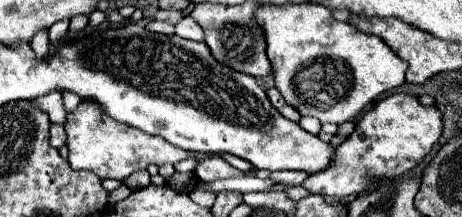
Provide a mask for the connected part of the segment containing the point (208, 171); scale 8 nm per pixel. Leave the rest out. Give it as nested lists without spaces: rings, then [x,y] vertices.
[[[220,155],[214,157],[206,157],[204,161],[198,163],[198,167],[194,169],[196,177],[202,183],[214,183],[214,181],[222,181],[222,179],[232,179],[232,177],[244,177],[244,171],[234,169],[230,163],[226,163]]]

